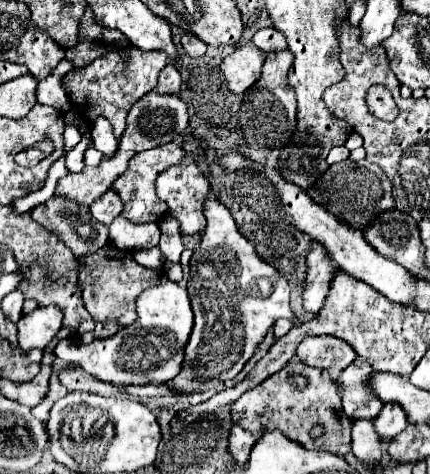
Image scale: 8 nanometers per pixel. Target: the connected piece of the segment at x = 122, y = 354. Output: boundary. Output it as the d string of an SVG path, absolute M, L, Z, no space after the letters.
M162 279L162 283L138 295L136 313L138 319L130 327L120 329L108 339L94 339L80 349L74 347L68 339L58 341L54 355L62 361L80 365L86 373L106 383L146 385L174 379L182 365L182 347L186 345L190 329L194 325L194 315L186 289L170 279Z

